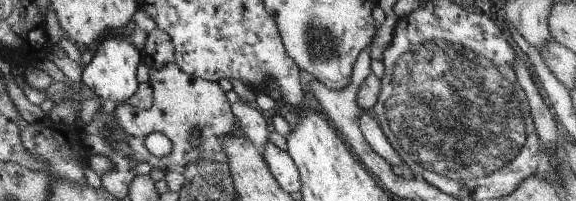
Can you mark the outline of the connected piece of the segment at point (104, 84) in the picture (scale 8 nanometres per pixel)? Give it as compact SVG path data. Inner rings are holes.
M118 34L106 35L96 46L95 51L91 52L90 62L81 70L81 81L95 92L98 100L124 104L137 87L135 72L140 63L139 50L130 42L128 36L123 38Z

